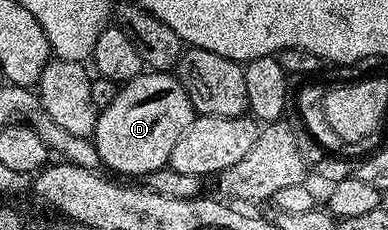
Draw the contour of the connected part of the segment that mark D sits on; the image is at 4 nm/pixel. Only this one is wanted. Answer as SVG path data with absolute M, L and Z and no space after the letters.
M144 70L120 86L113 105L100 110L93 142L100 164L107 166L108 172L146 177L170 164L173 145L181 141L181 133L197 117L182 78L173 76L166 71Z

